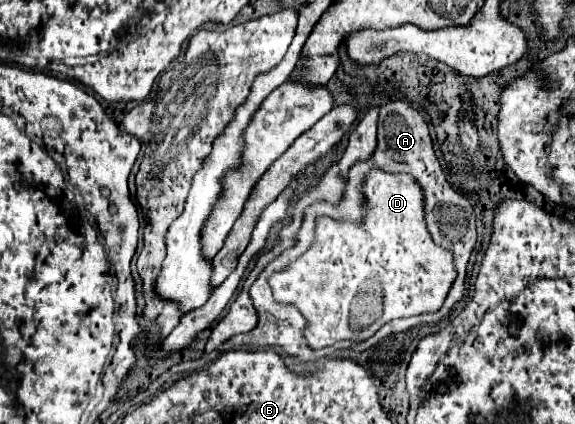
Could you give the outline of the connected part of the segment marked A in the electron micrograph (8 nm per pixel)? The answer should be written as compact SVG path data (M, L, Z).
M391 100L387 104L381 106L379 110L379 132L377 132L377 148L373 152L373 156L365 162L355 162L349 172L347 172L347 180L345 180L345 190L341 196L339 204L325 204L325 202L315 202L311 204L305 214L303 214L303 224L295 236L295 246L301 252L305 252L305 248L309 248L309 244L313 244L313 216L317 214L325 214L325 216L353 216L355 220L361 220L361 212L365 212L365 204L361 204L361 192L357 192L357 184L361 184L361 176L365 172L369 172L369 168L385 168L389 172L409 172L417 178L417 182L425 188L425 222L427 228L433 236L433 240L449 240L449 232L457 232L457 240L453 240L453 248L449 248L455 254L455 266L457 266L457 280L443 304L443 308L435 314L425 314L421 316L421 320L417 320L417 324L427 322L427 324L435 324L439 322L451 308L455 302L459 302L463 298L463 282L465 282L465 268L469 262L469 256L475 248L477 242L477 230L475 230L475 212L471 202L459 194L451 182L445 178L445 172L441 170L441 164L435 156L435 148L433 148L433 140L429 134L429 124L427 120L421 116L419 110L415 110L409 102L405 100Z

